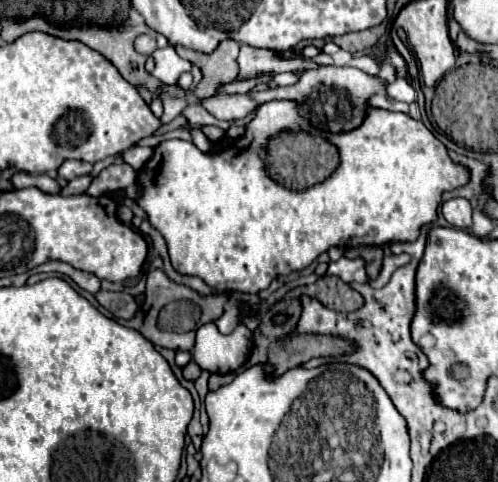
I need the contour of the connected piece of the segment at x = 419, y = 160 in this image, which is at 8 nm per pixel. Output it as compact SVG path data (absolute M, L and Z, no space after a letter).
M273 100L273 102L267 102L267 104L259 106L259 112L255 112L253 120L247 126L247 134L243 138L235 140L229 148L225 148L219 154L203 154L193 142L185 142L185 140L167 140L167 142L163 142L163 144L159 144L155 148L153 158L139 172L139 182L143 186L143 194L137 200L137 204L145 210L149 224L155 230L159 230L161 236L165 238L171 264L173 264L173 268L177 272L199 276L209 288L213 288L217 292L233 290L233 292L243 292L243 294L257 294L261 290L269 288L273 278L287 276L289 272L307 268L319 254L327 252L331 246L339 246L339 248L341 246L343 248L345 246L369 246L369 244L383 246L383 244L393 244L393 242L413 242L413 240L417 240L417 236L421 232L421 226L431 224L431 222L437 220L437 206L441 202L441 194L447 192L447 190L455 190L459 186L465 186L469 182L469 178L471 178L469 170L465 166L461 166L461 164L455 164L449 158L447 148L425 128L423 122L413 120L411 116L401 114L401 112L383 112L383 110L377 110L377 108L369 108L369 116L367 116L367 120L363 122L363 126L359 130L347 132L347 134L330 133L328 140L331 144L335 144L335 148L339 150L339 166L333 170L333 174L329 178L325 178L323 182L307 188L307 190L301 190L301 192L291 190L291 188L279 184L271 176L271 168L267 166L267 152L269 152L269 142L273 138L277 138L279 134L283 134L283 130L287 130L287 134L301 131L308 132L306 120L297 112L297 108L299 108L299 104L295 104L291 100Z

